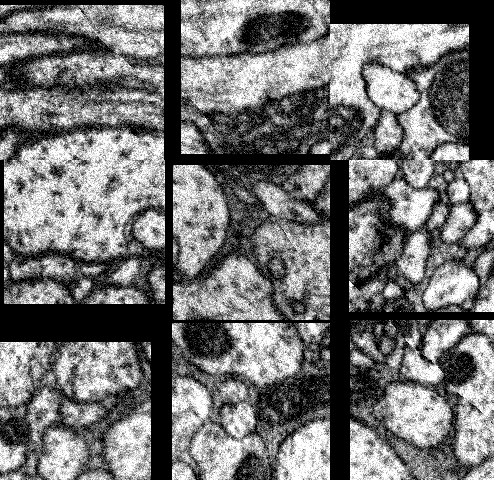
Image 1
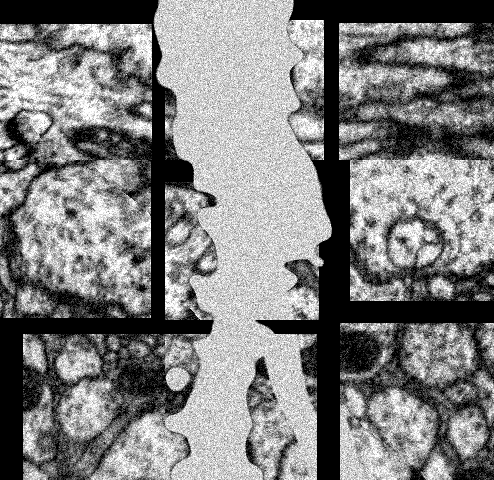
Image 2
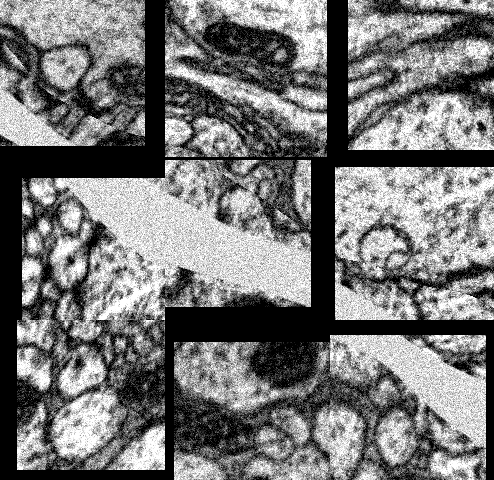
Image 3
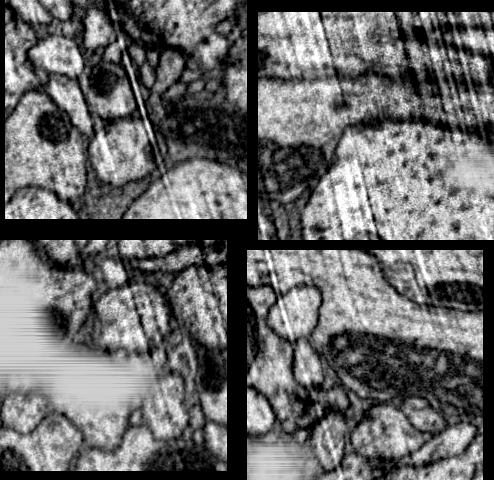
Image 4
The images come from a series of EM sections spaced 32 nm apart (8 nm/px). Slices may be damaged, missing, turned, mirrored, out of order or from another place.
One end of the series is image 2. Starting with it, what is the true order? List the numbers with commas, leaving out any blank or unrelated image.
2, 3, 1, 4

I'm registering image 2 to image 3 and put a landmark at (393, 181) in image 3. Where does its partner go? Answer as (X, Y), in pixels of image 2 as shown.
(415, 166)

